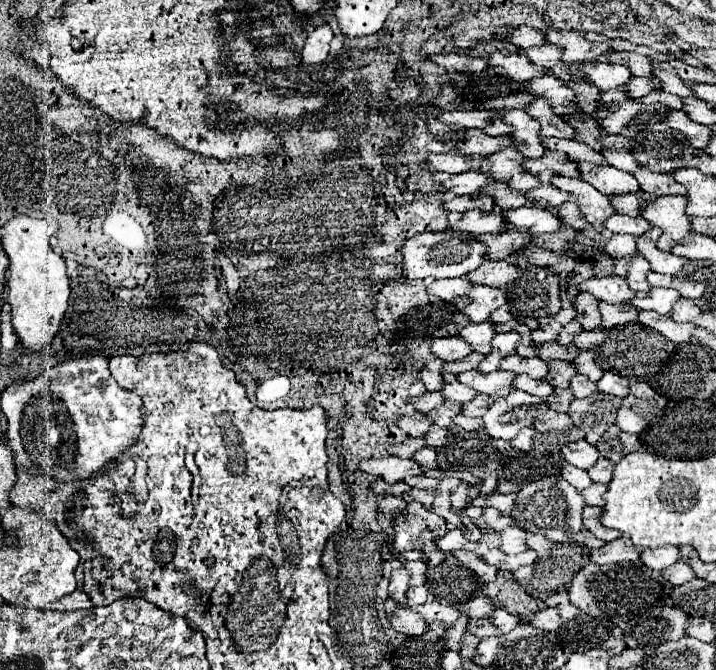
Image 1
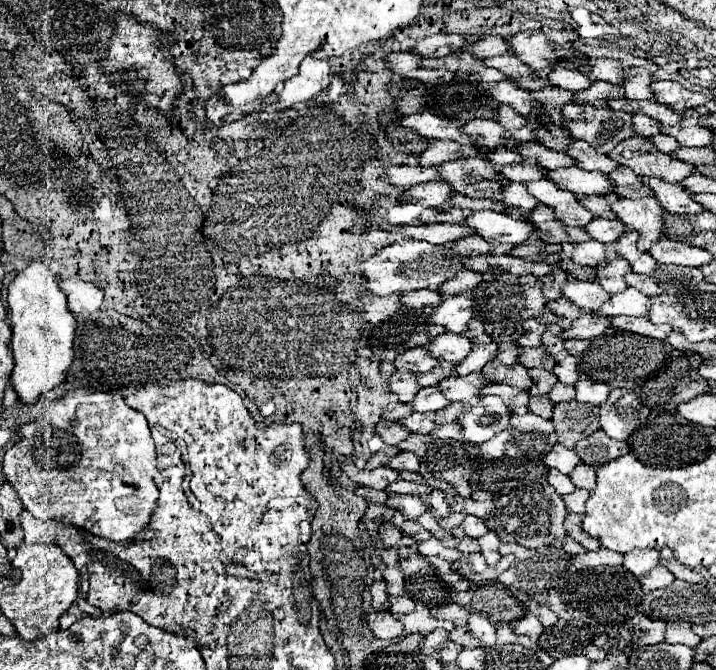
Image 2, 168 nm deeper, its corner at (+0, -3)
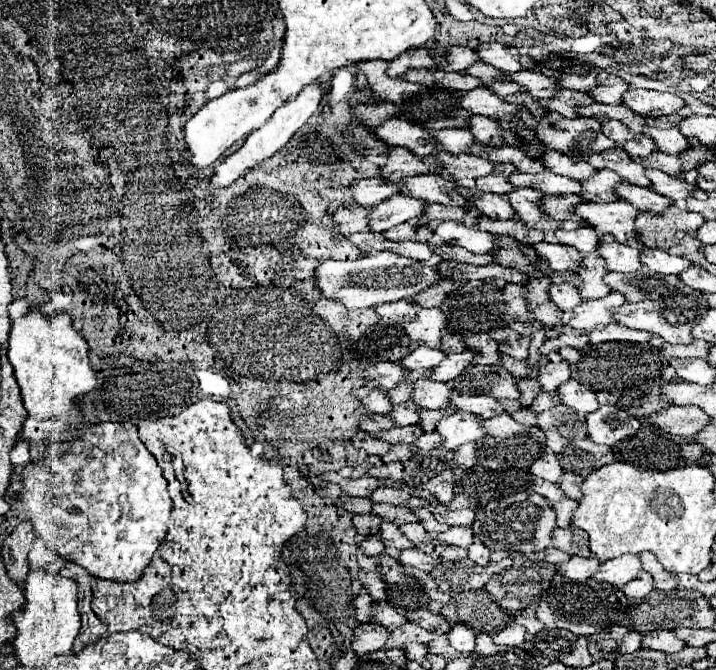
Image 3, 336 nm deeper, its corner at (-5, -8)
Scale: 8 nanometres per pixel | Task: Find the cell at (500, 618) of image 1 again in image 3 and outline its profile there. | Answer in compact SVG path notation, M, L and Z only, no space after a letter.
M461 623L451 627L451 631L447 633L447 641L451 647L455 647L461 653L471 653L475 649L475 633Z

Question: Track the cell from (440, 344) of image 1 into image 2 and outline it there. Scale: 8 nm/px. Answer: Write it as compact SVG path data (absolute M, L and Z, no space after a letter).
M418 346L418 348L406 350L394 360L398 370L410 370L410 372L416 372L416 374L430 372L434 366L438 366L438 362L440 362L440 358L432 356L428 346Z

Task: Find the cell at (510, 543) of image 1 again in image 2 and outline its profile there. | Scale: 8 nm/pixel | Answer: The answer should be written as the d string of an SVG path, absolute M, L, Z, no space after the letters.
M488 532L488 534L484 534L478 542L480 542L480 546L482 546L484 558L486 558L490 564L498 564L498 562L500 562L500 552L498 552L498 548L502 546L502 540L500 540L496 534Z

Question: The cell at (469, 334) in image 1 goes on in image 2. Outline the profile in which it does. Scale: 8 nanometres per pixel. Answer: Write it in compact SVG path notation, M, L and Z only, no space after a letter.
M446 332L434 338L434 342L430 344L430 350L432 354L442 356L444 360L458 362L458 360L464 360L472 352L472 340L464 334Z

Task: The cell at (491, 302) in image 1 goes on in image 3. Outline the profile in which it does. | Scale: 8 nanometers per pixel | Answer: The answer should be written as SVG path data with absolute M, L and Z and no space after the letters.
M439 307L419 309L417 317L405 325L407 337L427 347L439 347L443 331L445 331L445 313Z

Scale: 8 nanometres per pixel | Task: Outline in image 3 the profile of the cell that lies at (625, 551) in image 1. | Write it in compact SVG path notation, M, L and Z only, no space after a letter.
M571 557L567 563L557 567L557 573L571 579L571 581L585 581L589 577L593 577L593 569L597 569L597 559L593 557Z

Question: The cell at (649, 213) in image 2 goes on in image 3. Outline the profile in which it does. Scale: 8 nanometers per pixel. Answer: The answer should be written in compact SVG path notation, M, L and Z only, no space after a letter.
M627 201L579 203L573 211L583 221L583 225L593 227L597 233L609 233L619 243L637 243L637 247L643 249L633 233L633 219L637 211Z

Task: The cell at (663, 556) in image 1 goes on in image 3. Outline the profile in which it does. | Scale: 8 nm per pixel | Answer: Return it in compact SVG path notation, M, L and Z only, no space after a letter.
M621 555L617 559L603 561L599 569L593 573L597 581L611 583L615 587L625 585L633 577L637 577L637 571L641 571L641 561L637 555Z

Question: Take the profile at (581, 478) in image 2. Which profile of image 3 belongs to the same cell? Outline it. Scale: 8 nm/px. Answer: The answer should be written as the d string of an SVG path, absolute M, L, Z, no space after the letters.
M565 473L565 477L561 477L561 481L557 483L561 487L561 491L569 497L569 499L581 499L581 477L579 475L573 475L573 473Z

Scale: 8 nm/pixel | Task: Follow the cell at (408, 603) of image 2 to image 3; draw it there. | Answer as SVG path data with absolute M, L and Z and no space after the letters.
M375 601L373 603L373 613L375 613L375 621L381 623L383 627L387 627L389 631L407 623L407 619L403 615L399 615L387 601Z

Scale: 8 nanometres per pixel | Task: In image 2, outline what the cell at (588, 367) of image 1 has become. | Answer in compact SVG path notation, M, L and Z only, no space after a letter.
M566 356L564 360L558 360L558 364L552 368L552 372L558 376L560 382L564 384L576 384L580 380L580 374L576 370L576 358L574 356Z

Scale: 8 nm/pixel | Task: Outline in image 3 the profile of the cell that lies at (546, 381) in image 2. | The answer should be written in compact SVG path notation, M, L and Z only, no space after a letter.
M521 379L521 381L517 381L517 389L521 393L519 403L525 405L525 407L541 393L541 389L537 387L537 381L535 379Z

